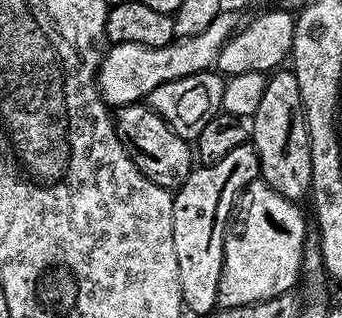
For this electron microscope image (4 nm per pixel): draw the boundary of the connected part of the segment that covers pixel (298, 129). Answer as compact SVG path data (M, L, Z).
M279 69L268 78L265 93L261 93L261 105L257 105L249 119L249 139L259 154L263 182L286 199L302 200L302 195L304 198L311 190L311 150L294 70Z

